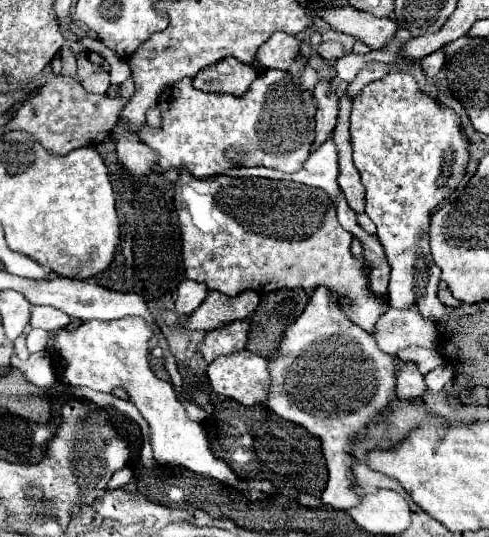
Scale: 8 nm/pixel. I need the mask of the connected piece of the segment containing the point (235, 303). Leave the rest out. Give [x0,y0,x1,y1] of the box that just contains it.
[185,290,259,330]

